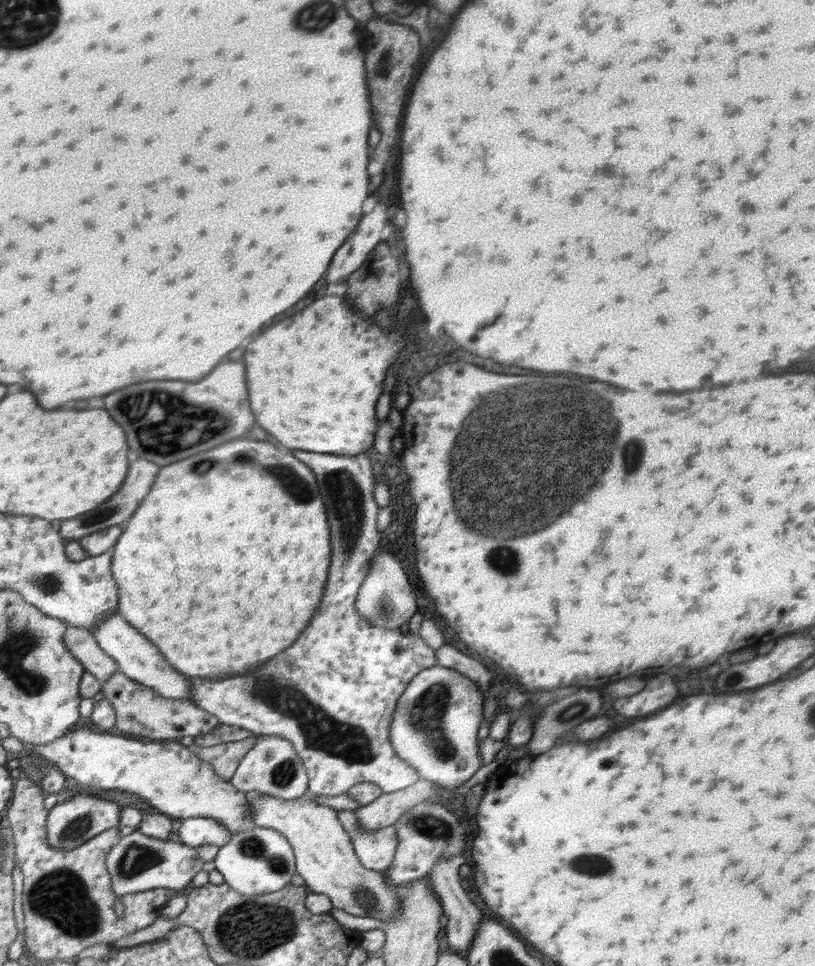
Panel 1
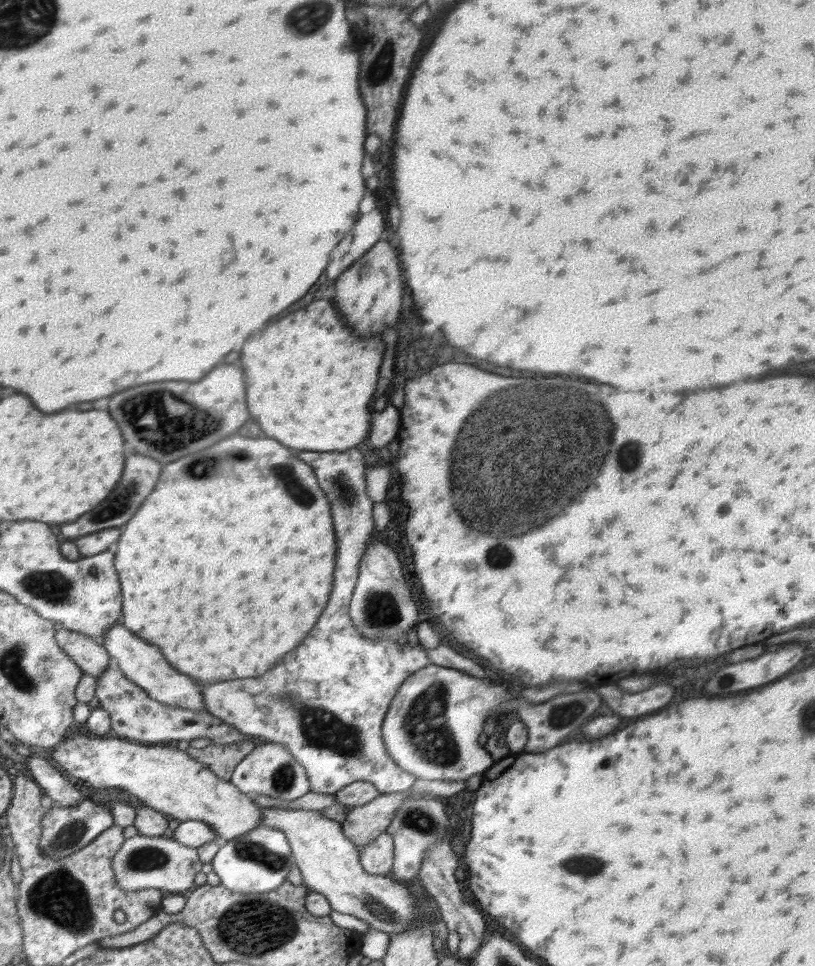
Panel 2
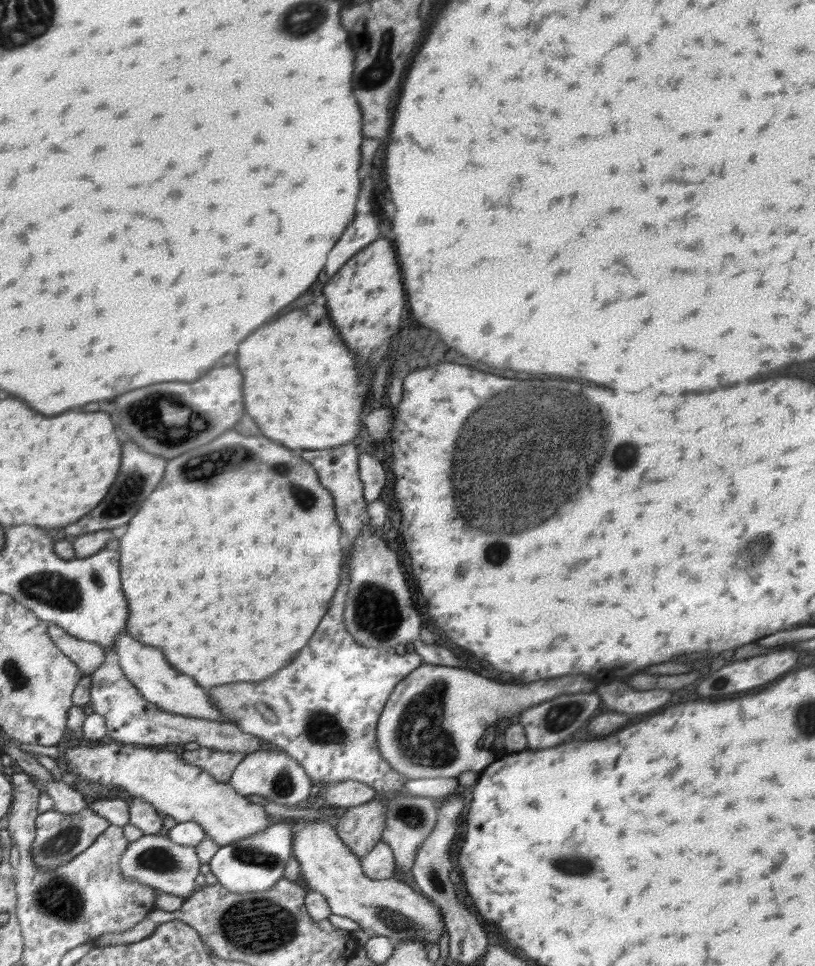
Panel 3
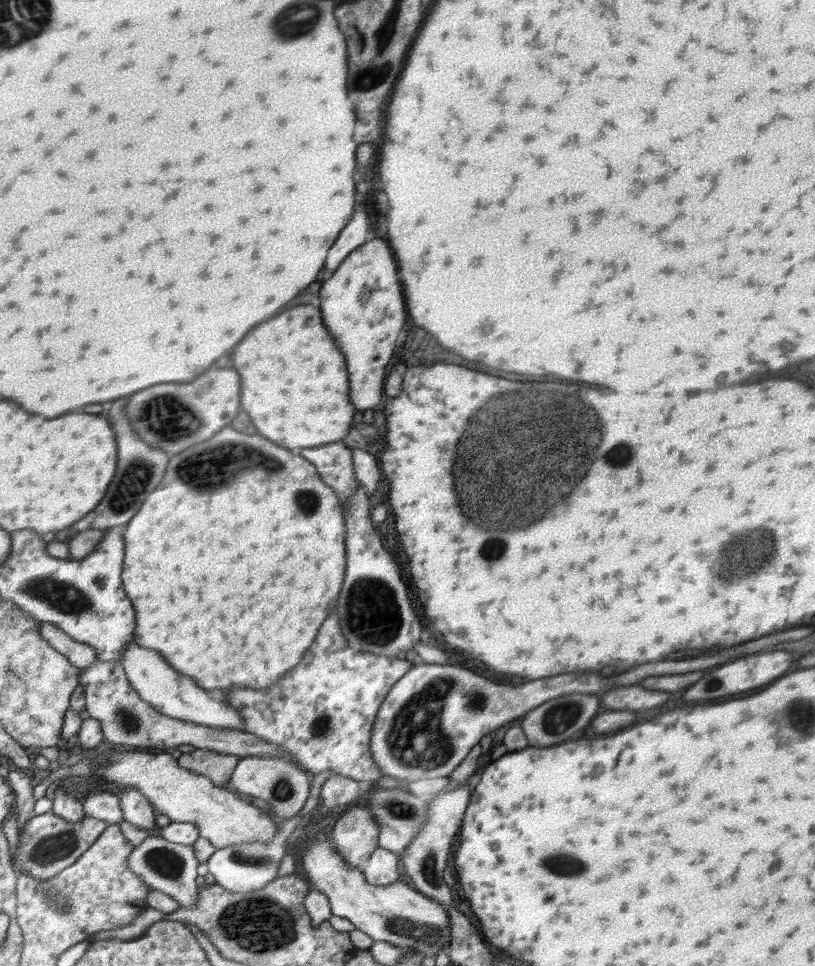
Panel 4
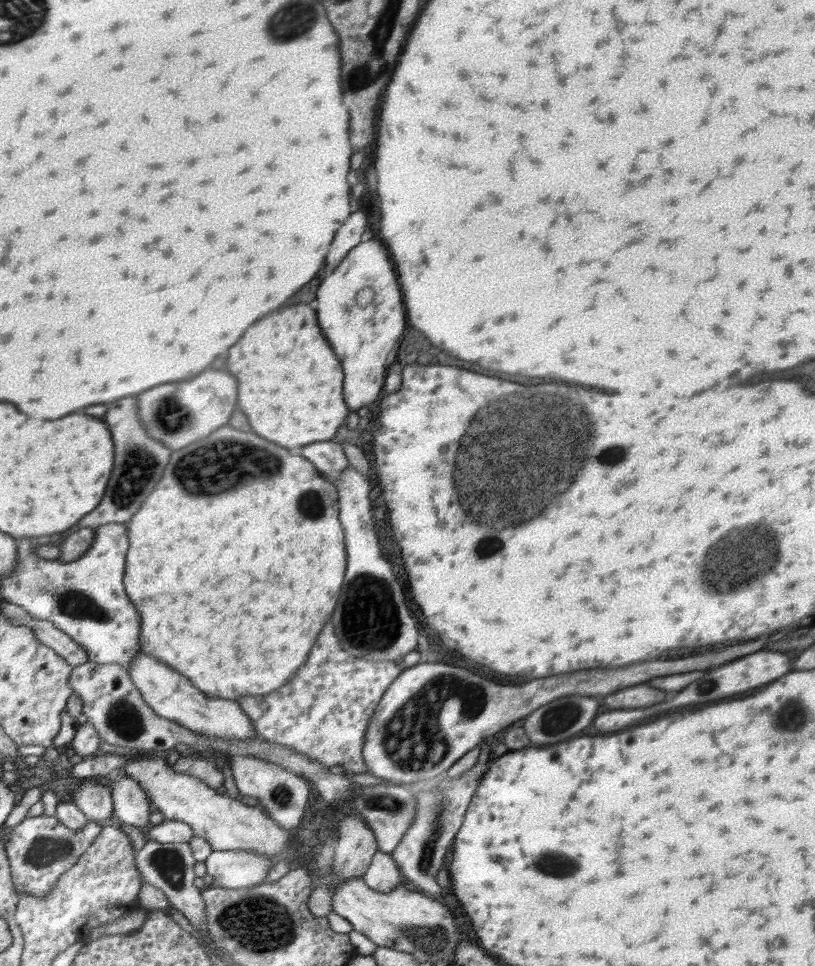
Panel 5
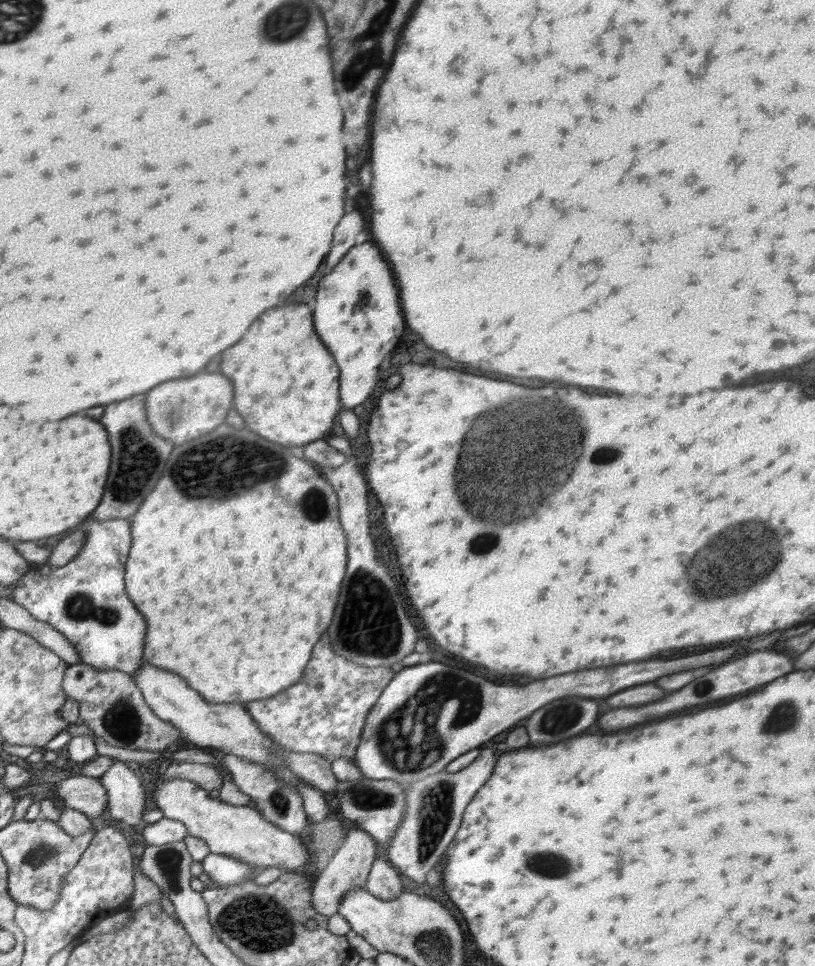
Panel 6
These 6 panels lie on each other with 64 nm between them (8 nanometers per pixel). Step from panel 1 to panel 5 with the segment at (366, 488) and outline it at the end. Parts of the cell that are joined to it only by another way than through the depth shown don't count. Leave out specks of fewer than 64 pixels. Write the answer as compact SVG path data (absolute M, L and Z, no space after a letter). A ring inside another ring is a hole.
M312 442L299 448L297 453L312 462L325 480L333 485L350 465L342 445L336 442ZM328 621L328 624L322 628L322 632L318 634L318 640L312 646L306 662L300 666L300 670L296 670L296 674L290 677L286 684L267 695L242 695L236 701L240 704L242 712L249 716L258 737L280 743L328 769L330 766L344 766L344 772L364 774L368 773L368 767L362 757L362 746L364 746L368 722L388 686L404 670L406 666L401 661L374 662L366 657L352 657L348 652L344 652L340 641L334 634L334 625Z

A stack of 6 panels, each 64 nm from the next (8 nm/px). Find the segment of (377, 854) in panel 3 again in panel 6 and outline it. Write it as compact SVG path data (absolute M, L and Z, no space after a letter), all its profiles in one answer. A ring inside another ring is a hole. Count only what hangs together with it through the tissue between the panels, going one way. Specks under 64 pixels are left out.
M379 852L366 879L366 890L380 899L394 899L406 889L406 882L402 880L399 870Z

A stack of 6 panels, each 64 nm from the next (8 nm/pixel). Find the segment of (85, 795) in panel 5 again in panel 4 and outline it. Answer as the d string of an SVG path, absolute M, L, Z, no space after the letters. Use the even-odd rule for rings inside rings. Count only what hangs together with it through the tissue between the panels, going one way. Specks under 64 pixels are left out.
M108 792L89 793L83 802L83 812L91 818L104 820L111 825L124 822L119 796Z

